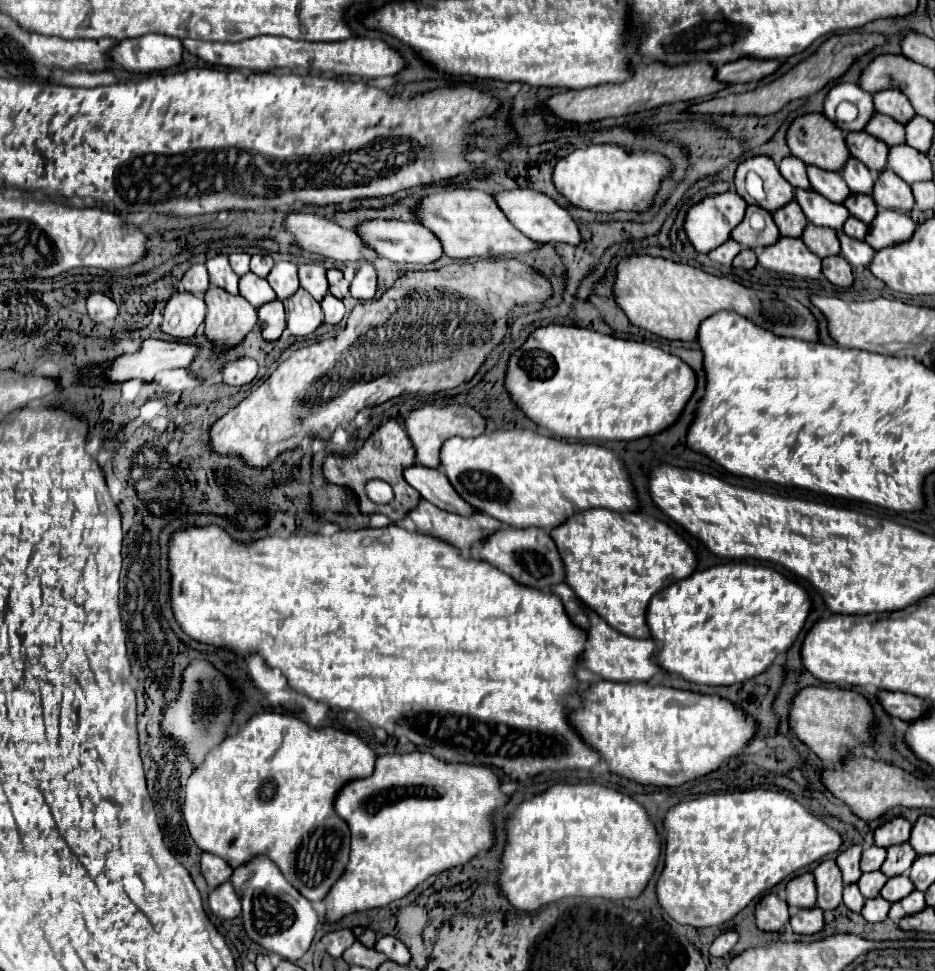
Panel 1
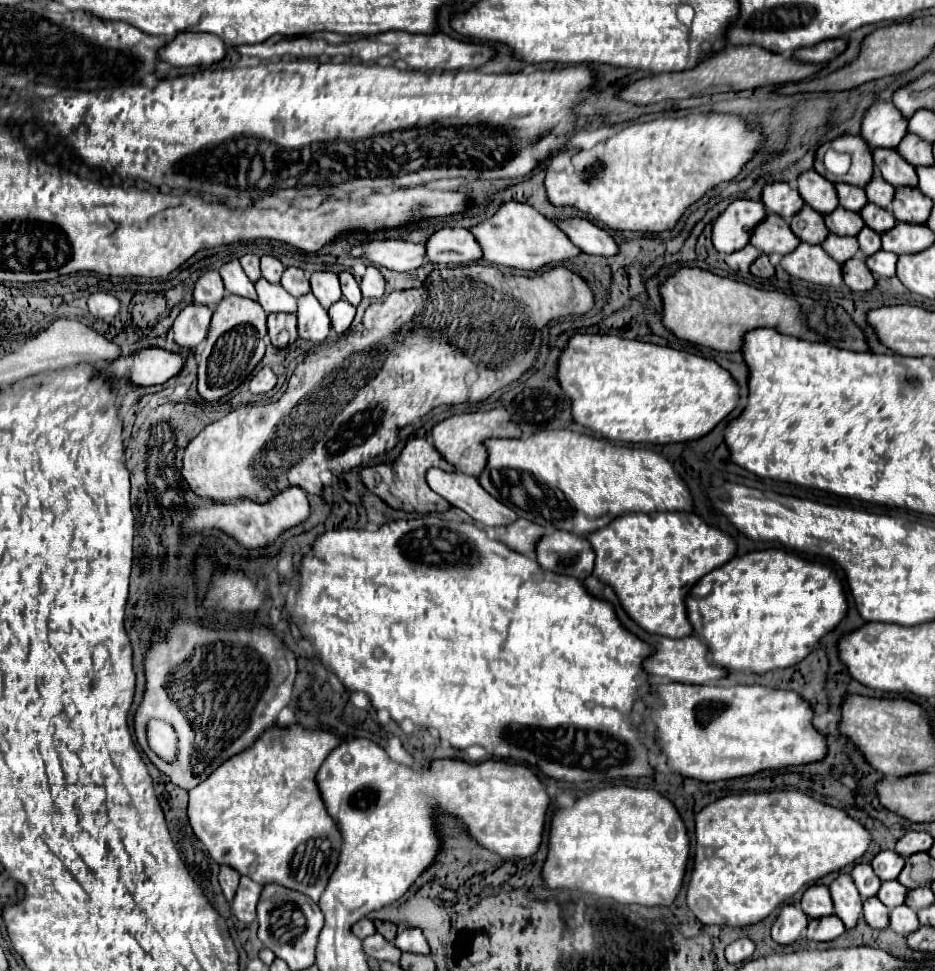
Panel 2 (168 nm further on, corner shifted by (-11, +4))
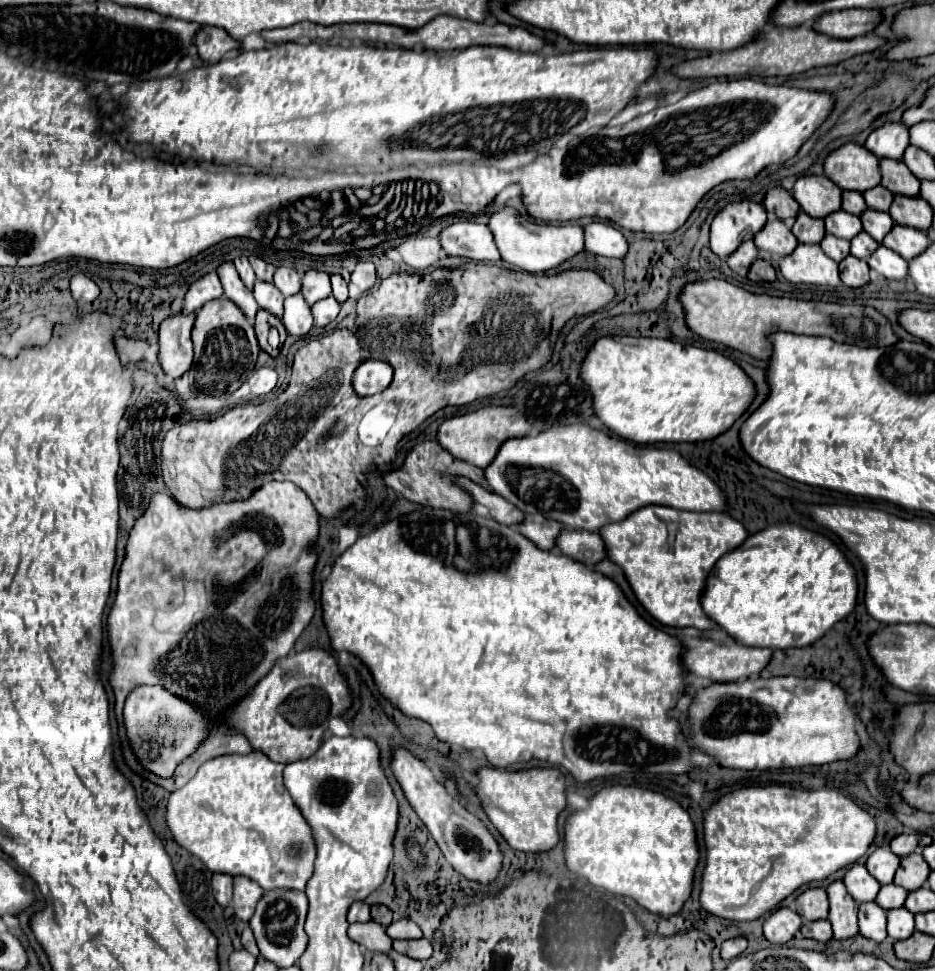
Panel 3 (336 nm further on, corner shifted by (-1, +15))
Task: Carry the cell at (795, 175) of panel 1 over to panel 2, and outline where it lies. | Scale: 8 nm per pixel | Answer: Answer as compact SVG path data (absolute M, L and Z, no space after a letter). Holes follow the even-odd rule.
M815 170L801 174L797 188L799 188L799 194L805 200L805 204L809 204L821 216L831 214L839 206L835 186L829 180L825 180L823 176L819 176Z

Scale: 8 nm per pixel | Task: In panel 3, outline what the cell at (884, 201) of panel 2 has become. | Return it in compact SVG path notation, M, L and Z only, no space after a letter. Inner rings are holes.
M877 185L877 189L867 189L863 195L867 201L867 207L877 211L889 211L889 205L893 201L893 193L889 193L889 189L885 189L883 185Z

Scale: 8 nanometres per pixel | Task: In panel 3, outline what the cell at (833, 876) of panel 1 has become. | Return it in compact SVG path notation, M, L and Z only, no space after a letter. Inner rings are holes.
M833 881L827 887L829 895L829 921L833 925L835 939L847 939L859 933L857 927L857 903L849 897L843 881Z

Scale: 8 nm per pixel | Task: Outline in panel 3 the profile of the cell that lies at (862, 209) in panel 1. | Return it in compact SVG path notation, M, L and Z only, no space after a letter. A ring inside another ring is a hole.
M865 209L865 213L861 213L861 221L863 229L879 243L893 227L893 219L889 217L889 213L877 213L873 209Z

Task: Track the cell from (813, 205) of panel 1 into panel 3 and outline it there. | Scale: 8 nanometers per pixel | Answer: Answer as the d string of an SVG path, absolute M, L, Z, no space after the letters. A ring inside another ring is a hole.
M839 209L837 213L831 213L829 217L825 217L825 229L827 233L833 233L841 239L853 239L863 227L859 217L853 217L851 213L845 213L843 209Z

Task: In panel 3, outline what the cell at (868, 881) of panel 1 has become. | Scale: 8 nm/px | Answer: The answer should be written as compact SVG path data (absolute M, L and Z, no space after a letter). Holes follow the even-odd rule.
M889 883L889 885L883 885L883 887L879 889L875 903L877 903L881 909L889 911L889 909L895 909L895 907L903 907L905 897L907 897L907 891L905 891L905 889L901 889L899 885Z

